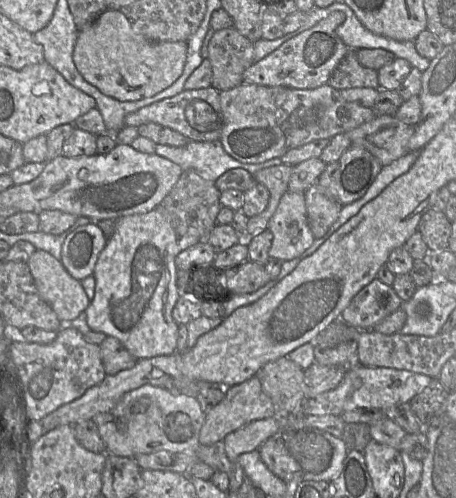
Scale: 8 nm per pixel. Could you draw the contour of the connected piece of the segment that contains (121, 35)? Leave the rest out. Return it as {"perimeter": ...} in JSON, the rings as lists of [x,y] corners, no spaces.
{"perimeter":[[[119,11],[103,12],[79,33],[73,62],[82,77],[103,94],[119,101],[135,101],[161,92],[182,74],[187,58],[187,41],[150,41],[134,32]]]}

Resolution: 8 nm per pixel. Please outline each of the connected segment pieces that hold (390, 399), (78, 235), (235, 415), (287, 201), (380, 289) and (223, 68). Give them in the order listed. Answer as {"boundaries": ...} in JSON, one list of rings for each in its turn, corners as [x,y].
{"boundaries":[[[[359,363],[346,367],[347,371],[340,384],[333,390],[317,395],[306,401],[304,415],[335,415],[356,408],[378,408],[392,411],[409,401],[431,382],[432,378],[421,373],[389,367],[369,367]]],[[[96,222],[80,226],[70,232],[61,248],[60,262],[76,280],[83,280],[94,272],[106,237]]],[[[255,375],[240,384],[226,388],[224,399],[206,413],[205,421],[199,434],[199,442],[202,445],[213,445],[223,441],[229,433],[252,421],[270,418],[275,415],[276,408],[263,391],[260,380]]],[[[286,191],[267,228],[273,234],[269,258],[291,260],[308,249],[315,237],[307,222],[305,194]]],[[[378,278],[362,288],[343,310],[340,319],[360,330],[373,330],[384,318],[403,304],[392,286]]],[[[233,26],[215,31],[208,45],[211,85],[217,91],[243,83],[243,73],[254,63],[254,46]]]]}

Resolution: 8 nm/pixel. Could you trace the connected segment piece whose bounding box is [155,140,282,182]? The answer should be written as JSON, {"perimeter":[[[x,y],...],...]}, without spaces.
{"perimeter":[[[220,140],[214,142],[189,141],[181,147],[156,144],[155,153],[178,164],[183,171],[195,170],[202,178],[211,182],[215,182],[230,169],[242,168],[254,175],[263,168],[282,163],[279,157],[256,164],[239,162],[224,150]]]}

